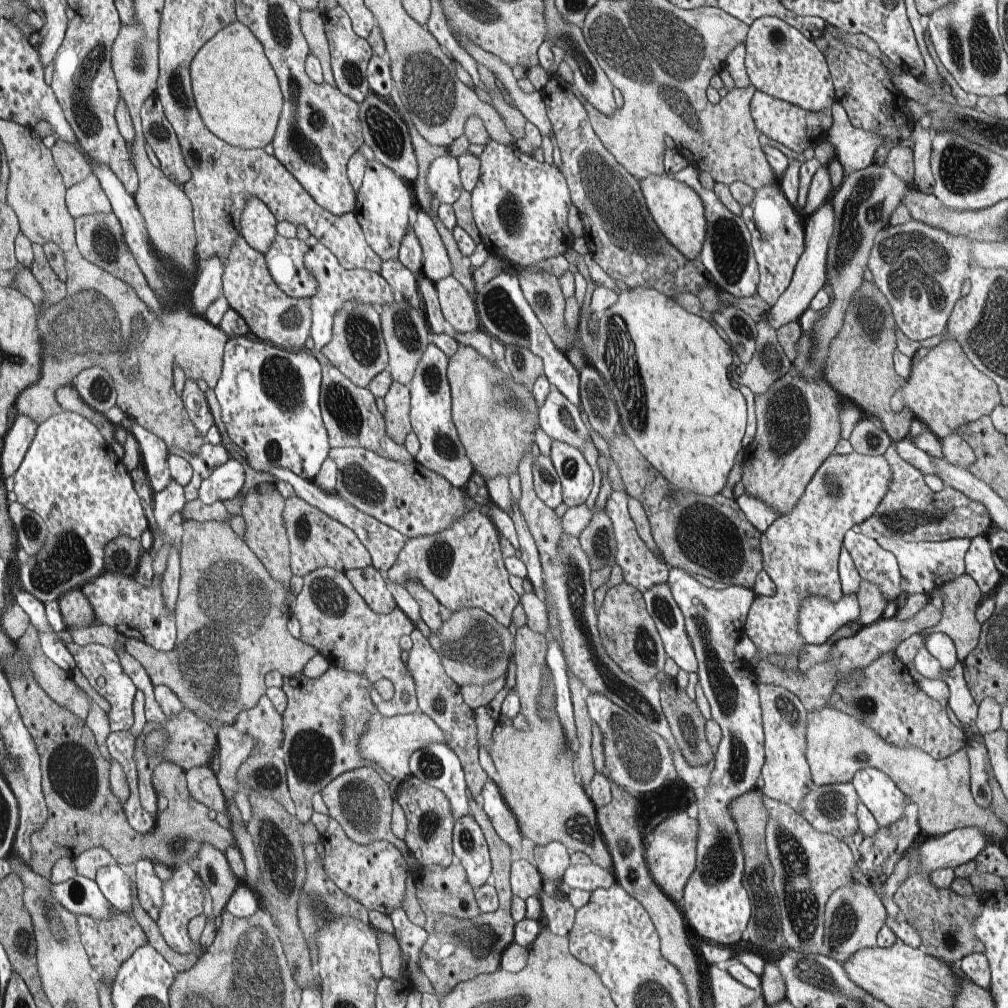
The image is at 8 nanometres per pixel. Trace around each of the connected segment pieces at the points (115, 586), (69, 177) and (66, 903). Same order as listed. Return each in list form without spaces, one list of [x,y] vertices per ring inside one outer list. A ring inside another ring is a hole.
[[[105,570],[98,578],[90,581],[81,587],[81,591],[88,597],[96,613],[96,622],[108,625],[116,629],[120,635],[126,638],[142,640],[146,644],[153,646],[159,651],[171,651],[175,647],[177,639],[177,624],[175,623],[175,613],[171,613],[163,597],[163,577],[154,575],[152,583],[144,586],[138,583],[132,576],[122,576]]]
[[[56,138],[51,153],[67,189],[81,183],[92,174],[88,160],[85,159],[85,156],[74,143]]]
[[[80,873],[63,883],[51,882],[52,897],[72,914],[95,919],[110,919],[113,906],[95,880]]]

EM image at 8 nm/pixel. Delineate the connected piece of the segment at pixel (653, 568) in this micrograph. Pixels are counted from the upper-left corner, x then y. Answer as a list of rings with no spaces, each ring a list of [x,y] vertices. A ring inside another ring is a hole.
[[[614,491],[605,510],[613,522],[613,531],[617,542],[615,562],[622,568],[625,582],[645,592],[655,584],[666,583],[671,568],[666,562],[659,561],[638,536],[638,531],[627,507],[628,497],[626,492]]]

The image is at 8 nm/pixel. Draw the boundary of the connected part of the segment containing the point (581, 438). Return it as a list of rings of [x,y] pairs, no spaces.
[[[559,390],[551,392],[539,412],[539,425],[552,438],[562,441],[579,451],[584,442],[591,439],[586,424],[580,419],[580,411]]]

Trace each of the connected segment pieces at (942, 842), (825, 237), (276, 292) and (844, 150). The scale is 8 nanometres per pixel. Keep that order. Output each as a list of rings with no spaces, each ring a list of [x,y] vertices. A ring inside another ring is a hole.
[[[976,827],[930,837],[919,849],[919,870],[930,874],[938,869],[956,869],[960,864],[975,860],[988,842],[988,836]]]
[[[832,196],[809,217],[804,217],[803,221],[805,226],[804,252],[797,262],[795,273],[785,290],[784,296],[780,298],[776,305],[771,307],[766,318],[770,326],[776,330],[789,322],[798,321],[800,316],[809,308],[814,296],[827,284],[827,252],[835,229],[835,210],[833,209]]]
[[[242,236],[231,249],[221,279],[223,296],[229,306],[245,318],[256,338],[290,351],[305,349],[304,344],[310,338],[313,326],[313,312],[308,300],[286,294],[273,279],[265,256],[253,249]]]
[[[838,101],[831,106],[833,123],[827,140],[835,148],[835,156],[843,168],[854,172],[875,162],[874,153],[883,139],[868,131],[854,128],[848,115]]]

